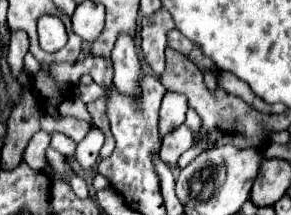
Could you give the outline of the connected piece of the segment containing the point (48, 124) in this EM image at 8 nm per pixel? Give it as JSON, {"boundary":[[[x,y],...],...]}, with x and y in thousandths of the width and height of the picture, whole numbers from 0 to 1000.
{"boundary":[[[144,530],[137,567],[144,567],[144,605],[158,605],[158,614],[213,614],[213,623],[247,642],[254,660],[275,660],[309,605],[309,581],[299,567],[261,549],[186,558],[165,530]]]}

